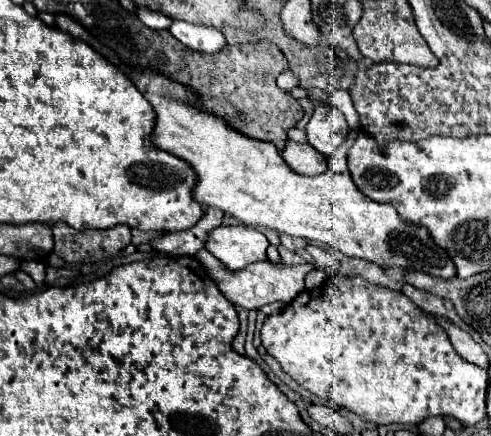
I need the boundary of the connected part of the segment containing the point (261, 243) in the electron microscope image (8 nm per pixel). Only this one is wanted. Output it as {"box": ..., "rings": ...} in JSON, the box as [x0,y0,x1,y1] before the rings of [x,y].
{"box":[205,226,267,270],"rings":[[[217,226],[205,240],[205,250],[229,270],[241,270],[251,262],[265,260],[267,246],[267,238],[251,226]]]}

